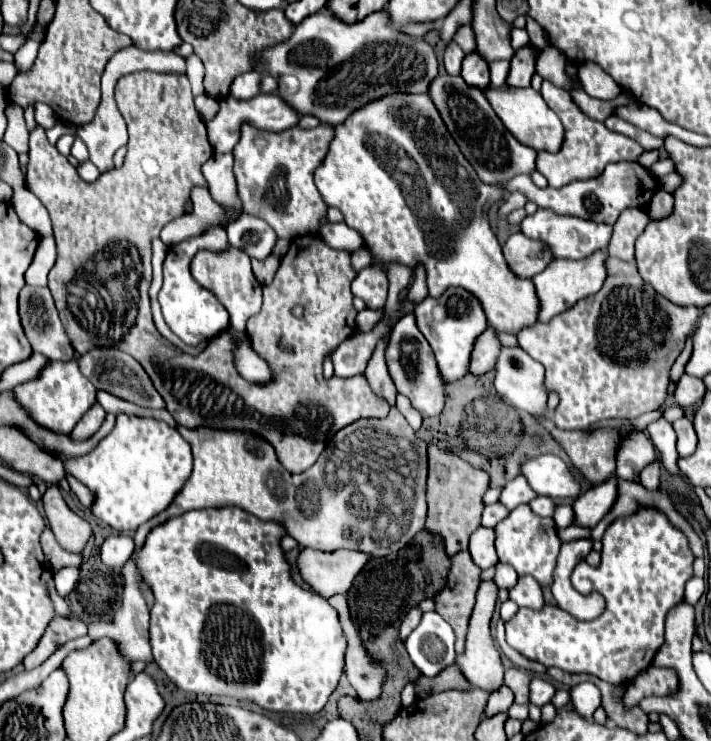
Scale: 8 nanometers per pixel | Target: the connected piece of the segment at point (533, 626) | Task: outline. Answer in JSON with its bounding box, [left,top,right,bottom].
[505,506,695,684]

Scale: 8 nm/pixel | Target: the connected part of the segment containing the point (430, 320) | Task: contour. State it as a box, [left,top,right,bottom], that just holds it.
[415,288,487,384]

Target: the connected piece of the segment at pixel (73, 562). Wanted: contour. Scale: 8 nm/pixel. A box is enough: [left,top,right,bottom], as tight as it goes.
[40,525,83,572]

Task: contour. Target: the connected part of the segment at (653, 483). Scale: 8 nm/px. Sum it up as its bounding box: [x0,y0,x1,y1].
[641,460,661,490]

